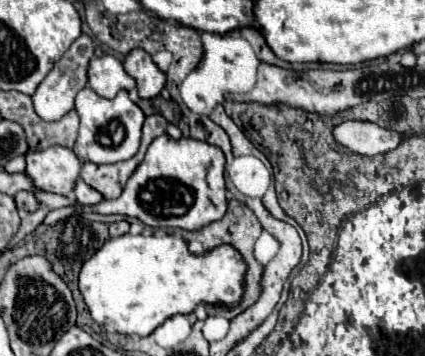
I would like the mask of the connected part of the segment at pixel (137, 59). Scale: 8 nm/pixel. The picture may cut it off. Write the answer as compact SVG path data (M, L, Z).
M132 49L130 55L124 57L124 69L130 77L136 79L140 97L156 97L166 83L166 75L154 65L150 55L142 49Z

